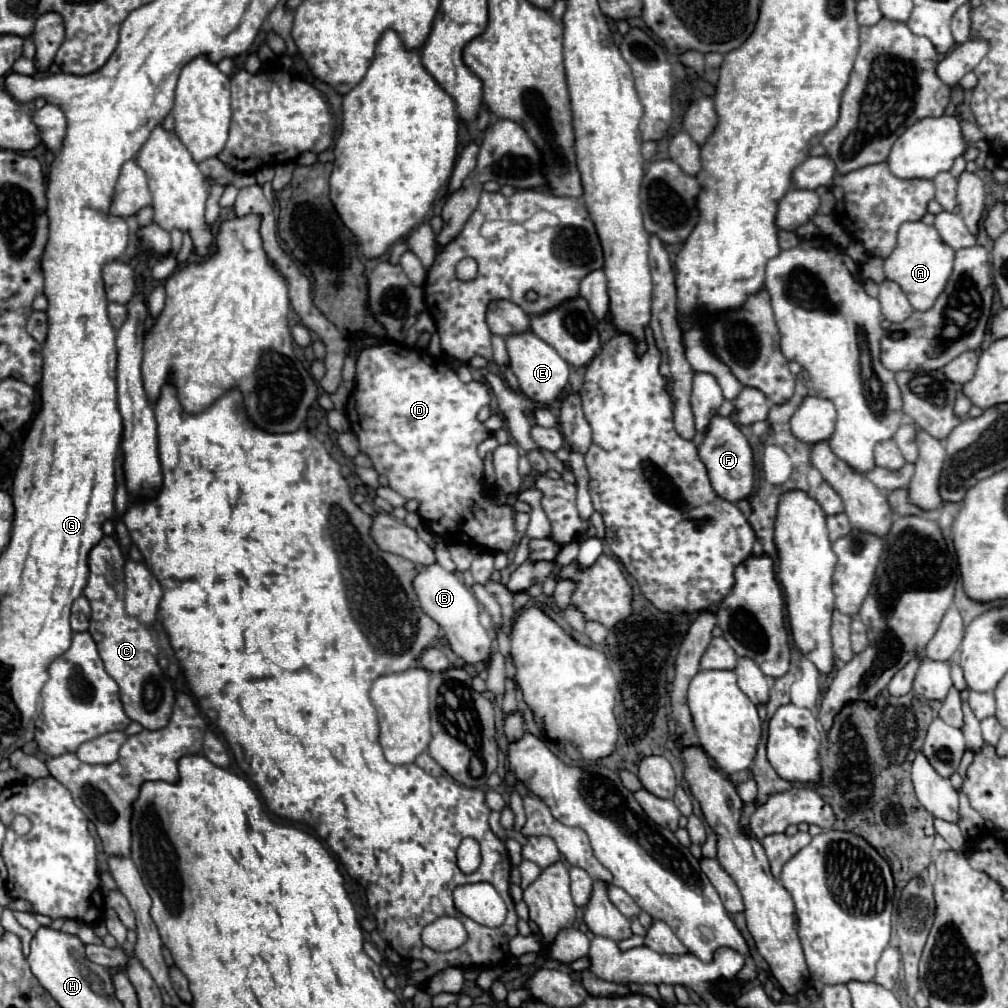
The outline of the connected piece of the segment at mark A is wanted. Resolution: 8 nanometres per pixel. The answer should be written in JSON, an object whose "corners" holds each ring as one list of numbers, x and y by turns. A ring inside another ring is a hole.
{"corners":[[923,221,903,223,899,229,899,243,893,249,893,253,885,259,883,269,885,269,885,277,889,281,895,281,903,289,903,293,907,295,915,311,927,311,931,309,931,305,945,289,951,277,953,257,955,257,955,251,941,241,935,227,925,225]]}

